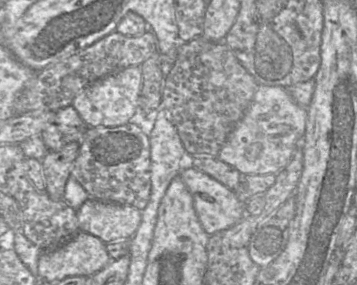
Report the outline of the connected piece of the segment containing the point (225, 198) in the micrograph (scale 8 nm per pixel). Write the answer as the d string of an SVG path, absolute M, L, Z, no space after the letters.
M185 162L180 176L192 195L198 219L209 236L235 225L246 215L245 204L236 193L206 173Z

